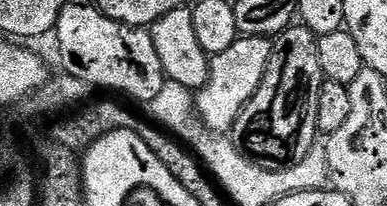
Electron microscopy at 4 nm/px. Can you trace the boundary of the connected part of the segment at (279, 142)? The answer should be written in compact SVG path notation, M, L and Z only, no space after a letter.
M287 26L273 39L273 44L264 80L260 80L260 88L256 88L252 100L248 100L248 104L240 112L232 131L232 141L238 147L238 151L248 160L269 170L296 165L300 160L304 160L304 156L308 156L310 149L316 145L316 139L319 137L316 108L324 81L318 55L318 35L313 34L307 26Z

